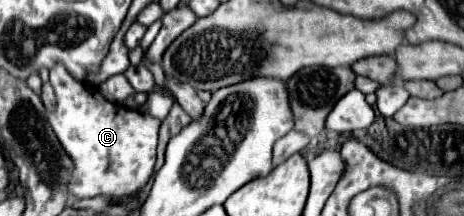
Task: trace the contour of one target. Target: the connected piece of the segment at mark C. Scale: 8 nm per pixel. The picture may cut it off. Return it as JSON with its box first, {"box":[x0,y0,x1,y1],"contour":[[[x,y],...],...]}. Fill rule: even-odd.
{"box":[49,64,161,196],"contour":[[[55,64],[49,76],[57,96],[57,106],[49,114],[49,124],[73,162],[71,180],[67,182],[69,196],[125,196],[145,186],[155,170],[157,132],[161,122],[149,114],[111,104],[95,86],[89,88],[89,84],[75,80],[63,64]]]}

